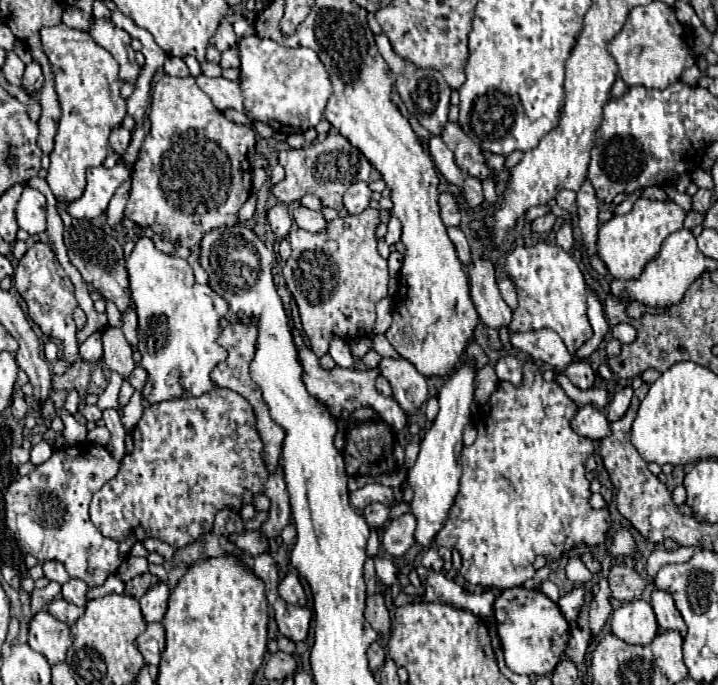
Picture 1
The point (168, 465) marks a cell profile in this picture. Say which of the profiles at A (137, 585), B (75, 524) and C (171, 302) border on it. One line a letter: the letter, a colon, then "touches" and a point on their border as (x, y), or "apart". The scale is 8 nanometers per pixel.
A: apart
B: touches (89, 513)
C: touches (183, 397)

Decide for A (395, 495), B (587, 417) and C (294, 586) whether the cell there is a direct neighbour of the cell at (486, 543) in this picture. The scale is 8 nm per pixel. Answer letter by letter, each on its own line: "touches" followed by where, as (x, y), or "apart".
A: apart
B: touches (574, 430)
C: apart

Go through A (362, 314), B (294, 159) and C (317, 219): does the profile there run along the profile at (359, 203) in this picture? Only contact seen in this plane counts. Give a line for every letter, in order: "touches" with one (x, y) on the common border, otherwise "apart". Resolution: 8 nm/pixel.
A: touches (361, 211)
B: touches (348, 187)
C: apart

